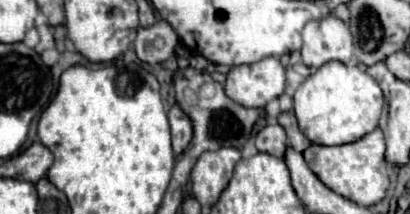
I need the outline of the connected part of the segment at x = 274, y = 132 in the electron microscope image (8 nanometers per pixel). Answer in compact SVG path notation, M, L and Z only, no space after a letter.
M276 122L268 124L266 128L262 128L256 134L256 148L260 152L266 152L266 154L282 158L284 150L286 150L286 132L284 132L284 128L280 124L276 124Z

